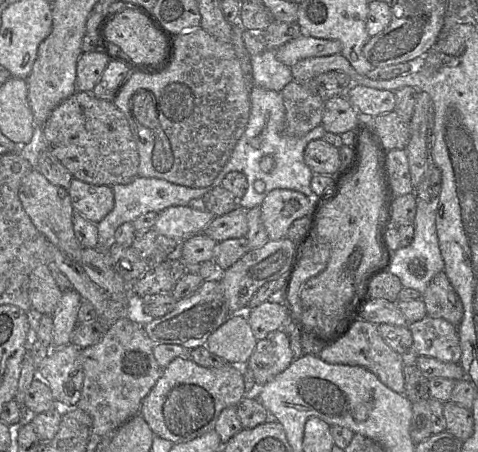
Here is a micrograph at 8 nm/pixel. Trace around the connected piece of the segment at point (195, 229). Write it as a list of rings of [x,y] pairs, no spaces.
[[[172,206],[159,213],[153,229],[178,242],[184,242],[197,234],[204,233],[215,217],[208,210]]]

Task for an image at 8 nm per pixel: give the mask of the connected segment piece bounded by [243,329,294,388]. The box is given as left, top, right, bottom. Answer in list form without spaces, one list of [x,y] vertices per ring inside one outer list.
[[[280,329],[265,339],[257,340],[256,347],[243,366],[252,373],[257,388],[271,381],[275,376],[283,372],[294,361],[290,340],[284,329]]]

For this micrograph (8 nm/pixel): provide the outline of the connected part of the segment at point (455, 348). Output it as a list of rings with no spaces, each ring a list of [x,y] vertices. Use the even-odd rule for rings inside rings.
[[[426,315],[409,324],[413,351],[445,363],[460,363],[461,347],[457,327],[443,318]]]

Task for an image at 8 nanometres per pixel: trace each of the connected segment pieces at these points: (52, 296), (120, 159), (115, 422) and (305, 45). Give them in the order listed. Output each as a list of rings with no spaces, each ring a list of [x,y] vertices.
[[[48,266],[33,270],[29,277],[28,293],[32,309],[42,315],[53,315],[57,309],[63,291],[56,284]]]
[[[75,92],[62,101],[43,125],[47,149],[72,174],[89,184],[113,187],[138,177],[139,153],[126,116],[113,101]]]
[[[125,317],[112,324],[99,343],[81,350],[84,382],[77,407],[91,416],[93,434],[111,435],[139,414],[143,399],[163,370],[153,355],[154,346],[143,325]]]
[[[302,34],[277,48],[275,53],[278,60],[288,66],[293,66],[301,59],[338,54],[341,50],[342,45],[338,40]]]

